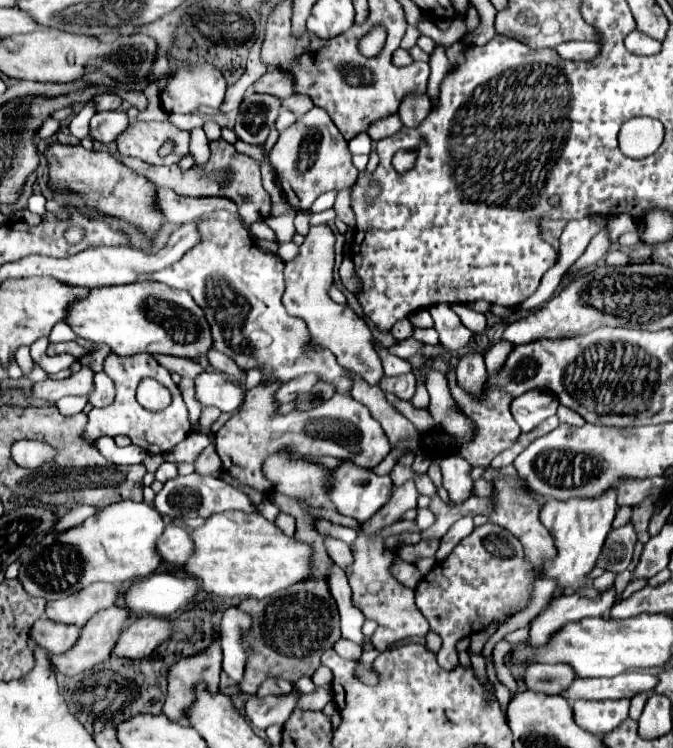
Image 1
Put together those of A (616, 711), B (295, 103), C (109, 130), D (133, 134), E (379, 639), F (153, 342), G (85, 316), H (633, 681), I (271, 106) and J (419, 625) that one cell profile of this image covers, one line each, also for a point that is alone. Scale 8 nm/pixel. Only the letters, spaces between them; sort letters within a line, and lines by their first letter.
A
B
C
D
E J
F G
H
I

